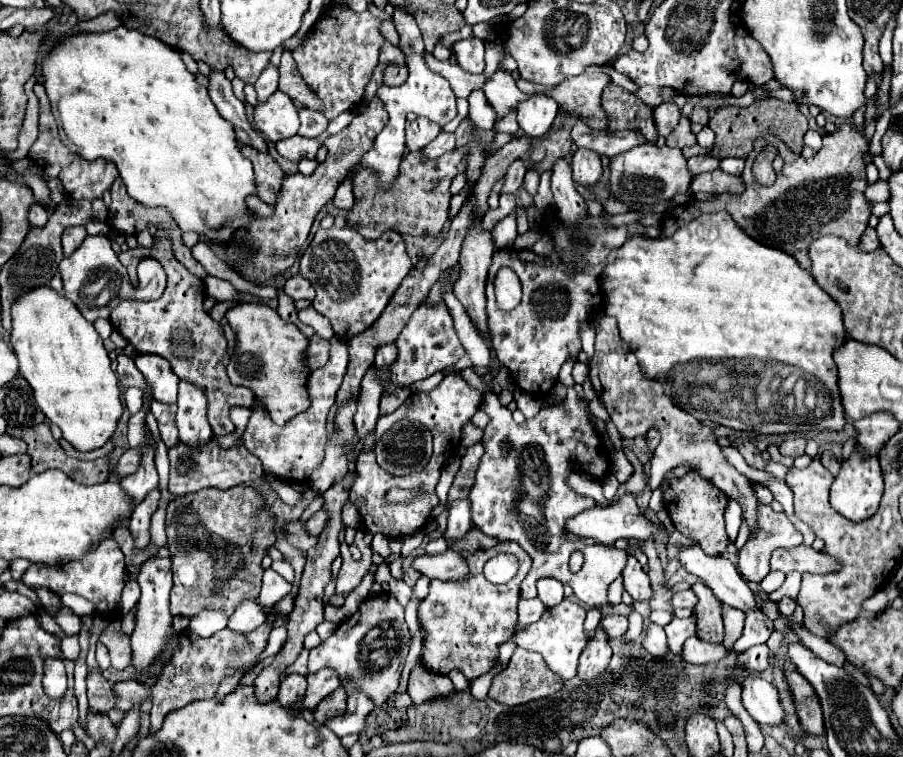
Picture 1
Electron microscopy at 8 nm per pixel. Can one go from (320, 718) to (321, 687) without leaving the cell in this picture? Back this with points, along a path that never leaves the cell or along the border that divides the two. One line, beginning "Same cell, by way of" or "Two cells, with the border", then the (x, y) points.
Two cells, with the border (312, 711), (321, 703), (321, 700), (324, 700), (329, 694), (332, 694), (337, 688), (341, 687)

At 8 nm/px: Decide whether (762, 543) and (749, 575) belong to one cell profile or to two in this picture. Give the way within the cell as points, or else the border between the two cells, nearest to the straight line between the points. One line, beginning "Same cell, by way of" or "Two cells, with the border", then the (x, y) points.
Same cell, by way of (751, 562)

